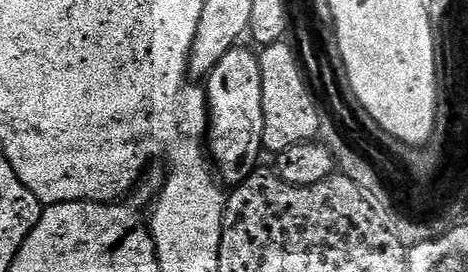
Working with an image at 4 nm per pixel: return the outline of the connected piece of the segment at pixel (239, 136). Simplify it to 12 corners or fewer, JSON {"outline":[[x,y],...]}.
{"outline":[[233,46],[206,78],[207,149],[221,183],[256,173],[262,72]]}

